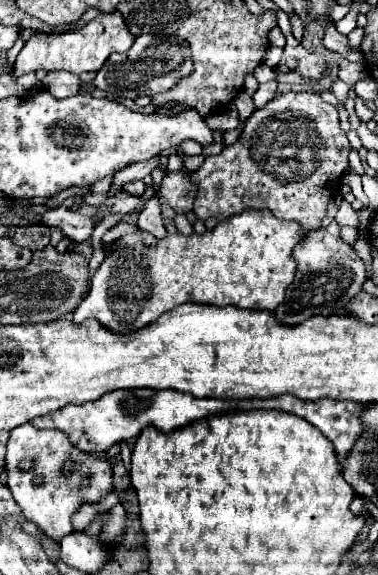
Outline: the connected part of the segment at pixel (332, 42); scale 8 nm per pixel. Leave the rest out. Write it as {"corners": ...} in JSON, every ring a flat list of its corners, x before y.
{"corners":[[328,22,328,30,326,30,326,48,334,50,334,52,342,52,342,40,348,40,346,36,342,36,332,22]]}

